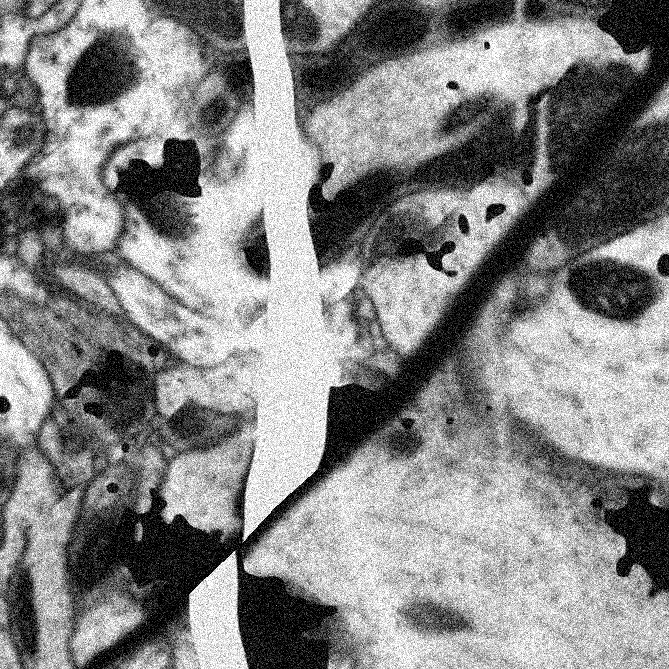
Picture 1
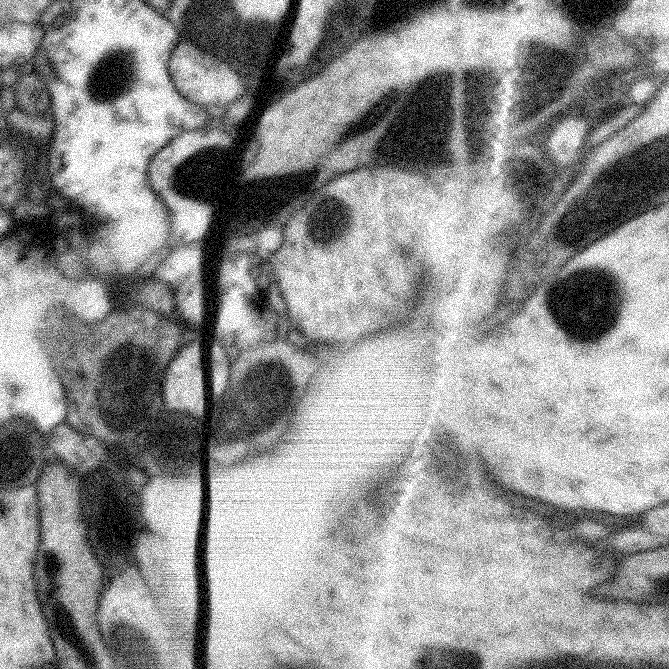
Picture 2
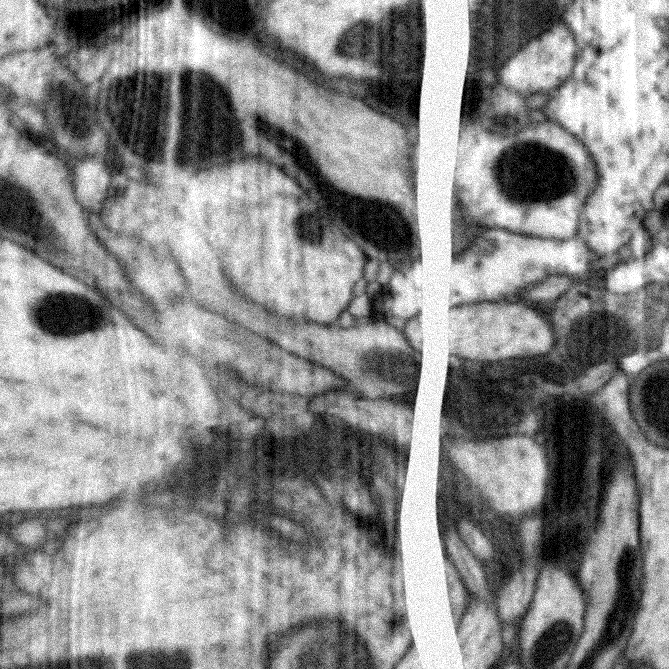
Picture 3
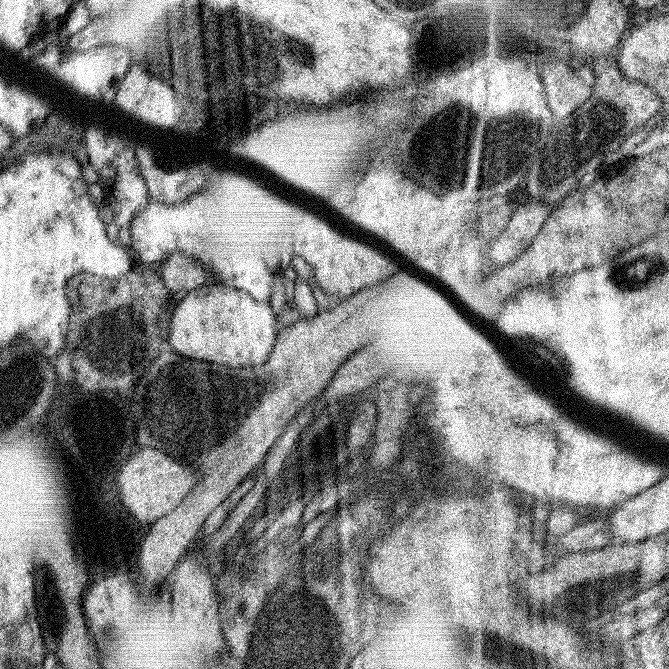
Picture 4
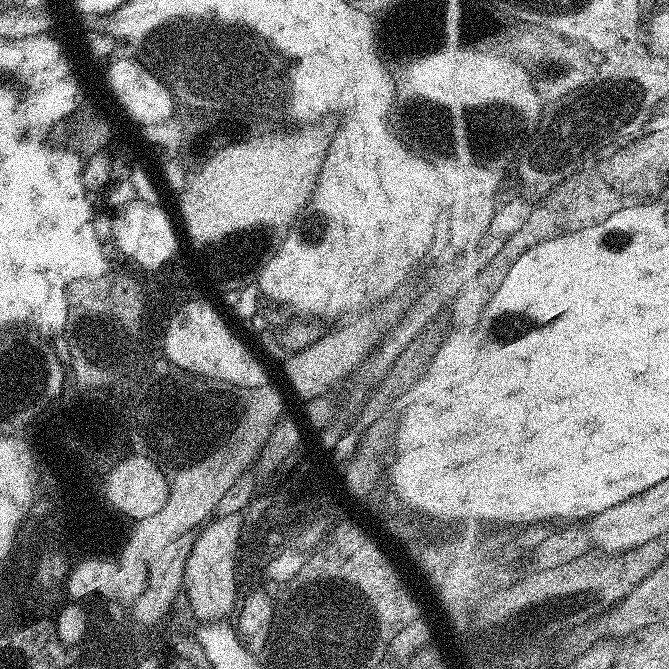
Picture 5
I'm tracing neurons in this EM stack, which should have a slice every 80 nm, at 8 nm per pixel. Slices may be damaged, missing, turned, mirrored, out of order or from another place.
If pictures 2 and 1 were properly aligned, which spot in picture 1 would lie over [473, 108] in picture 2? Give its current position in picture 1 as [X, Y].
[555, 114]

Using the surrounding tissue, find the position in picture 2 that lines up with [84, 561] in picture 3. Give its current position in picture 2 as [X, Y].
[519, 556]

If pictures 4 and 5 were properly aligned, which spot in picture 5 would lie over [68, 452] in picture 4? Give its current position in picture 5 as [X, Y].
[70, 450]

